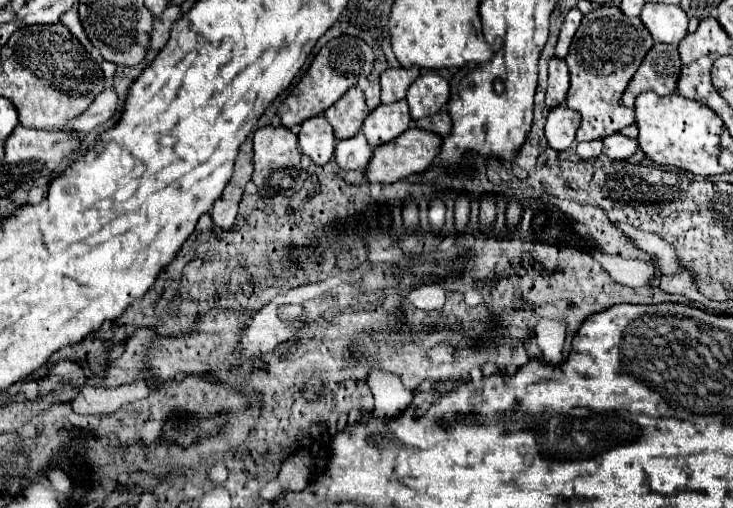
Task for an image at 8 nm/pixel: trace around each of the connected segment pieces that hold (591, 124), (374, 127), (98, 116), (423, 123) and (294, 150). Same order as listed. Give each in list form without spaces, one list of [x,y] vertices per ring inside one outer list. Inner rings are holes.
[[[603,5],[587,13],[573,37],[565,63],[571,73],[571,87],[567,93],[567,107],[581,113],[581,125],[577,129],[577,141],[603,139],[621,131],[635,121],[635,111],[621,105],[621,95],[641,65],[647,51],[653,47],[653,37],[643,23],[633,17],[627,19],[617,7]],[[603,71],[613,71],[605,73]]]
[[[395,101],[389,105],[379,105],[373,109],[363,121],[363,135],[371,147],[383,145],[399,137],[403,131],[411,127],[411,115],[407,109],[407,101]]]
[[[111,87],[111,89],[101,91],[95,97],[95,101],[79,117],[75,117],[63,131],[69,131],[69,133],[75,131],[75,133],[83,133],[85,135],[91,129],[95,129],[97,125],[101,125],[107,119],[111,119],[111,115],[115,113],[115,109],[117,109],[117,93]]]
[[[447,109],[431,115],[431,117],[423,117],[419,121],[415,121],[415,125],[419,129],[425,129],[425,131],[431,131],[431,133],[437,133],[441,137],[445,137],[449,131],[451,131],[451,119],[449,119],[449,113]]]
[[[279,125],[279,127],[261,127],[255,131],[253,135],[253,165],[255,165],[255,171],[253,171],[253,177],[251,181],[255,183],[257,191],[261,197],[291,197],[295,195],[301,187],[303,187],[303,181],[307,177],[307,173],[301,169],[299,165],[301,161],[301,151],[299,151],[299,145],[297,145],[297,135]]]

